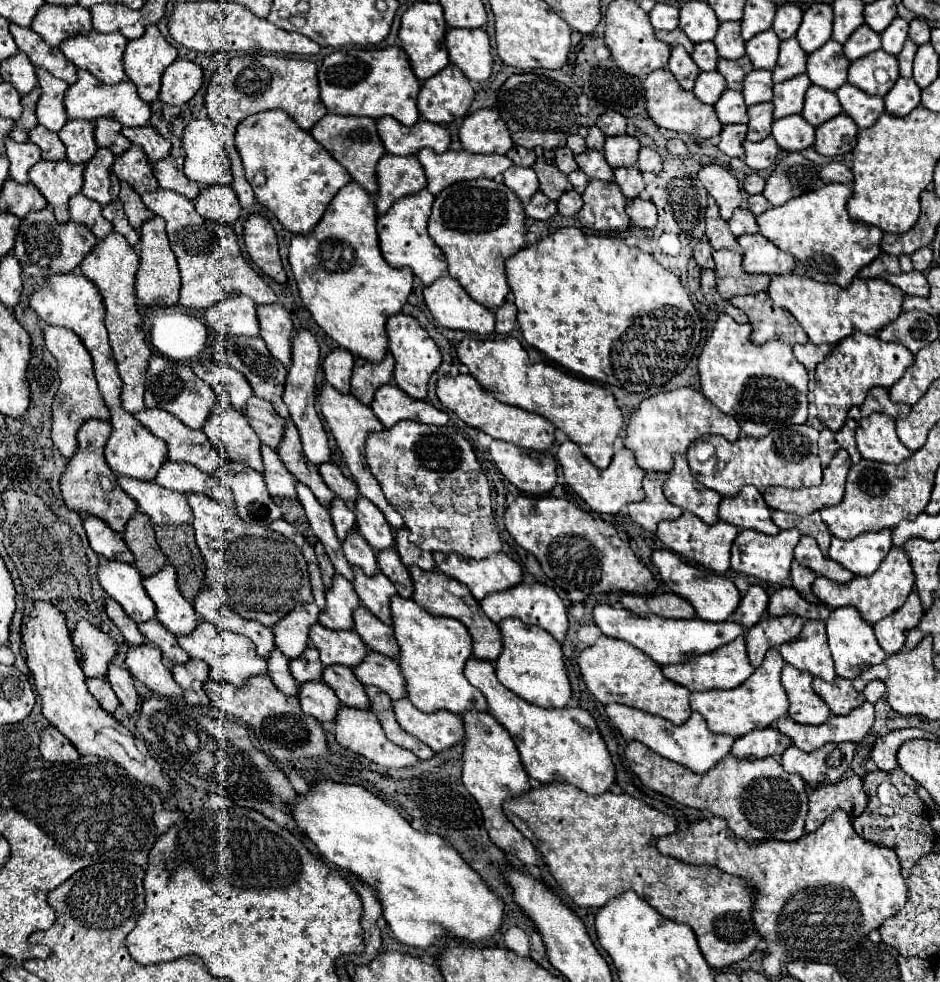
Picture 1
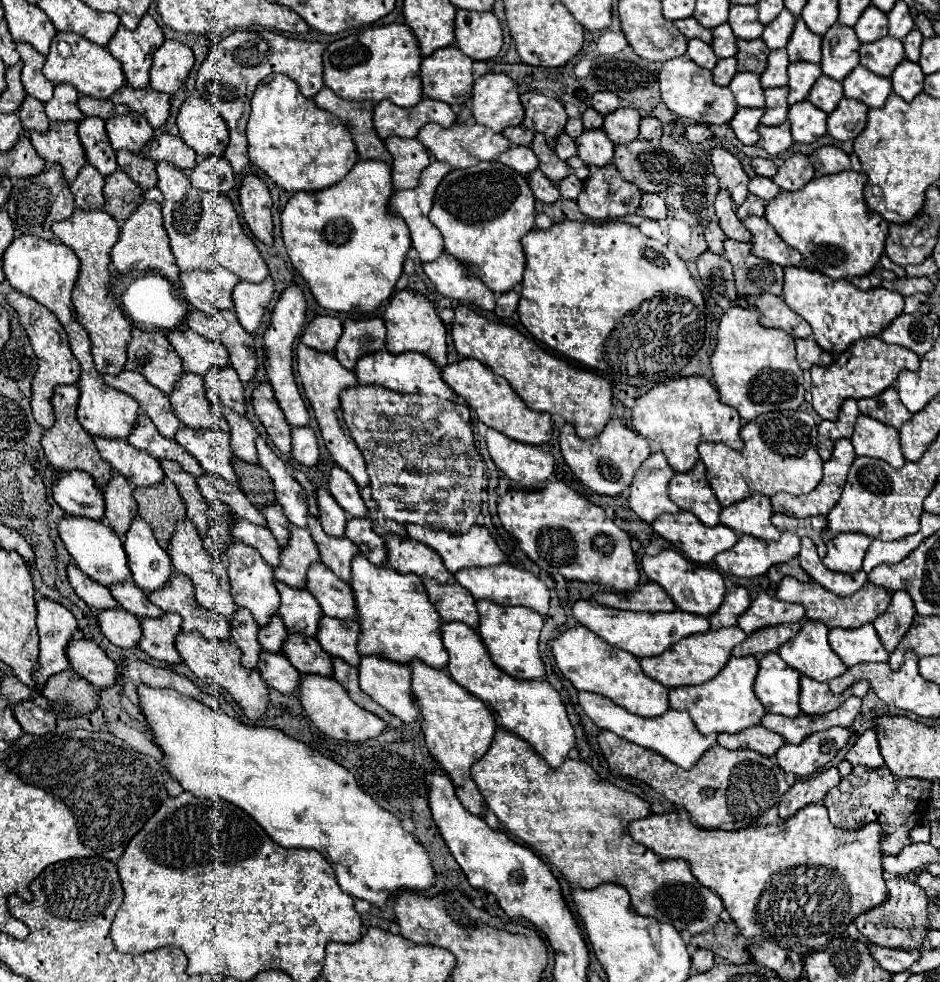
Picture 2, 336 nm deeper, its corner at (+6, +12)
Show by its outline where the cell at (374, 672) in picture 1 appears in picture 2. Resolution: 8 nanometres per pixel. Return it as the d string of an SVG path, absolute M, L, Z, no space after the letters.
M323 617L319 623L317 641L333 657L341 657L351 667L357 667L361 661L361 655L357 651L359 633L361 633L361 627L357 621L341 621L333 617Z

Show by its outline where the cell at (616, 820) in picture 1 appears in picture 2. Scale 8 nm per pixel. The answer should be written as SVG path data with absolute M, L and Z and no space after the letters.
M497 729L491 749L479 759L471 775L487 803L487 807L499 817L503 827L513 833L517 839L525 841L535 851L543 853L549 863L553 863L565 879L583 889L595 889L601 883L617 883L623 885L631 895L631 905L637 913L655 917L663 923L671 923L677 931L687 931L689 935L701 935L713 929L719 923L719 915L723 911L723 901L717 893L703 887L691 873L691 867L683 859L665 859L647 849L641 843L635 843L627 831L627 825L633 819L643 819L651 813L647 801L639 799L633 793L627 793L609 781L601 779L591 765L585 761L567 759L561 769L551 769L527 741L517 735Z

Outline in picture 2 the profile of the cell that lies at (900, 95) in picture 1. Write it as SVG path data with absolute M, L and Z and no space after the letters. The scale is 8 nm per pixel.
M901 61L901 65L897 65L897 69L891 75L893 81L893 93L903 97L905 101L913 101L921 91L923 91L923 71L917 63L913 61Z

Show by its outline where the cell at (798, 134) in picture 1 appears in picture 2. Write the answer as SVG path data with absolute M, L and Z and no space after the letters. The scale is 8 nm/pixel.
M809 101L791 105L787 121L791 123L791 135L797 143L813 143L827 131L827 115Z

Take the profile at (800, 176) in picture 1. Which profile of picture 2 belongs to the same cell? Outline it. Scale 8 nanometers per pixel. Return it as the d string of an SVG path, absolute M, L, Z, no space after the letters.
M795 153L789 159L785 159L783 165L777 169L773 183L777 183L783 191L797 191L807 181L813 179L813 173L815 171L813 171L813 165L809 163L809 159L801 153Z

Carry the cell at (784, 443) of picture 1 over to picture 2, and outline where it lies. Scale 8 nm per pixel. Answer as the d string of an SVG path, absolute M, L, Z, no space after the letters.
M805 411L765 413L765 415L757 417L755 421L741 427L741 439L745 443L745 447L741 451L729 449L723 443L701 443L699 445L699 457L707 467L707 481L723 507L737 503L737 501L749 497L751 493L761 493L767 497L771 497L779 491L787 491L791 495L803 495L803 493L813 491L823 477L823 461L817 455L817 425L815 425L815 419Z

